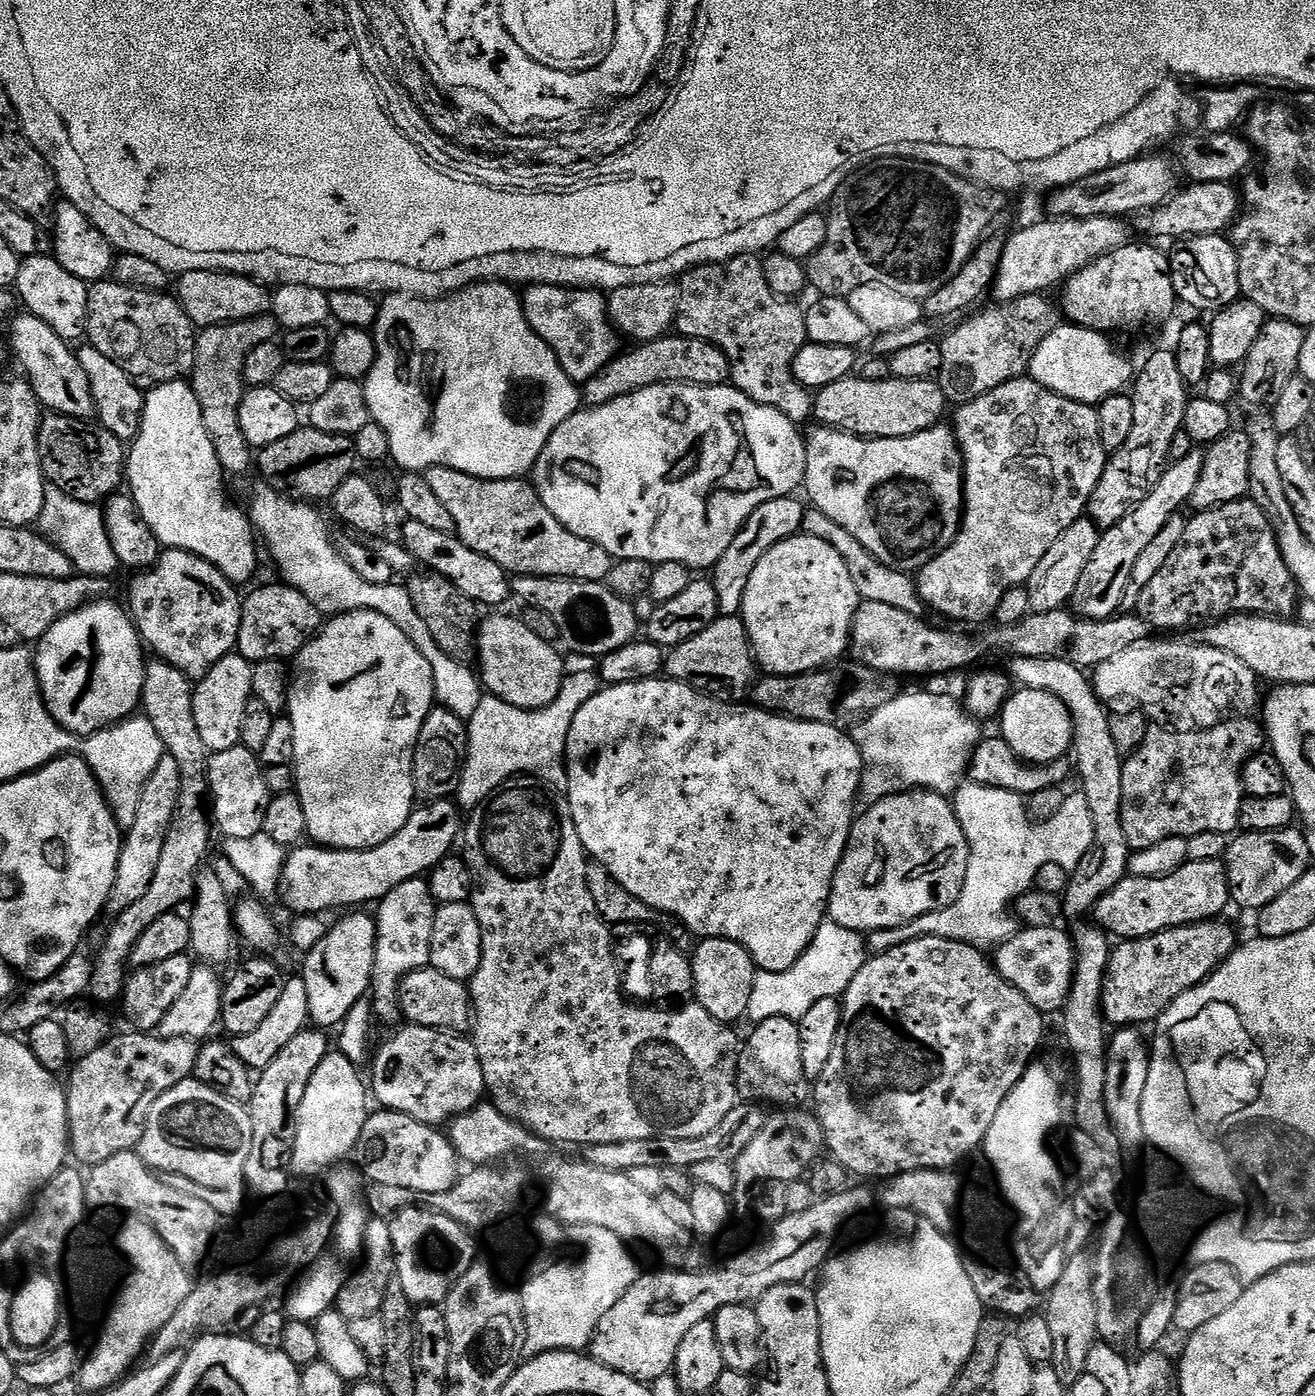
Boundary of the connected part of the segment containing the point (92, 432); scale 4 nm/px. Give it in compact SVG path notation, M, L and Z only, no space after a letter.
M48 414L38 430L38 454L44 479L51 487L62 490L83 504L99 505L121 491L126 480L126 448L102 427L74 416Z

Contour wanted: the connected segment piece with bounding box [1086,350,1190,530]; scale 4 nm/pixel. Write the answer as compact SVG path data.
M1175 351L1156 352L1144 364L1144 369L1139 369L1138 375L1134 380L1134 389L1131 393L1134 402L1134 431L1130 434L1130 438L1126 442L1126 446L1122 446L1118 451L1111 453L1106 470L1094 494L1088 500L1088 510L1086 516L1096 524L1100 530L1107 530L1118 526L1118 522L1122 522L1127 518L1128 514L1134 511L1139 504L1154 490L1154 486L1158 486L1158 482L1162 478L1164 471L1170 464L1168 451L1170 450L1170 442L1174 442L1174 434L1178 434L1184 426L1184 415L1188 409L1190 399L1190 385L1182 378L1182 374L1178 370L1178 362L1176 361Z

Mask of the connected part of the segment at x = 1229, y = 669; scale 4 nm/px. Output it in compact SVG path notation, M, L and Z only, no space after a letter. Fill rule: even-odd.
M1180 638L1151 639L1094 668L1097 696L1111 702L1116 692L1129 696L1144 715L1180 734L1213 728L1236 703L1248 704L1256 692L1258 677L1246 663L1226 650L1203 642L1183 644Z

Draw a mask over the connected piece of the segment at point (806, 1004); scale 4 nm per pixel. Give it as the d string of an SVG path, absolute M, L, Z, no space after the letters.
M831 918L825 919L794 966L784 972L757 975L754 990L750 990L747 1016L755 1025L775 1016L799 1022L818 1002L843 997L850 982L854 982L854 974L862 970L865 959L865 937L859 932L838 926Z

